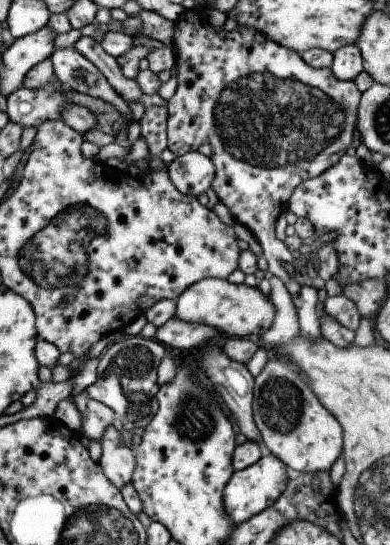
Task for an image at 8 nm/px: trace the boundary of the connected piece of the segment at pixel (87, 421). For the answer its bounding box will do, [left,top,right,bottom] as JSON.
[72,390,116,442]

